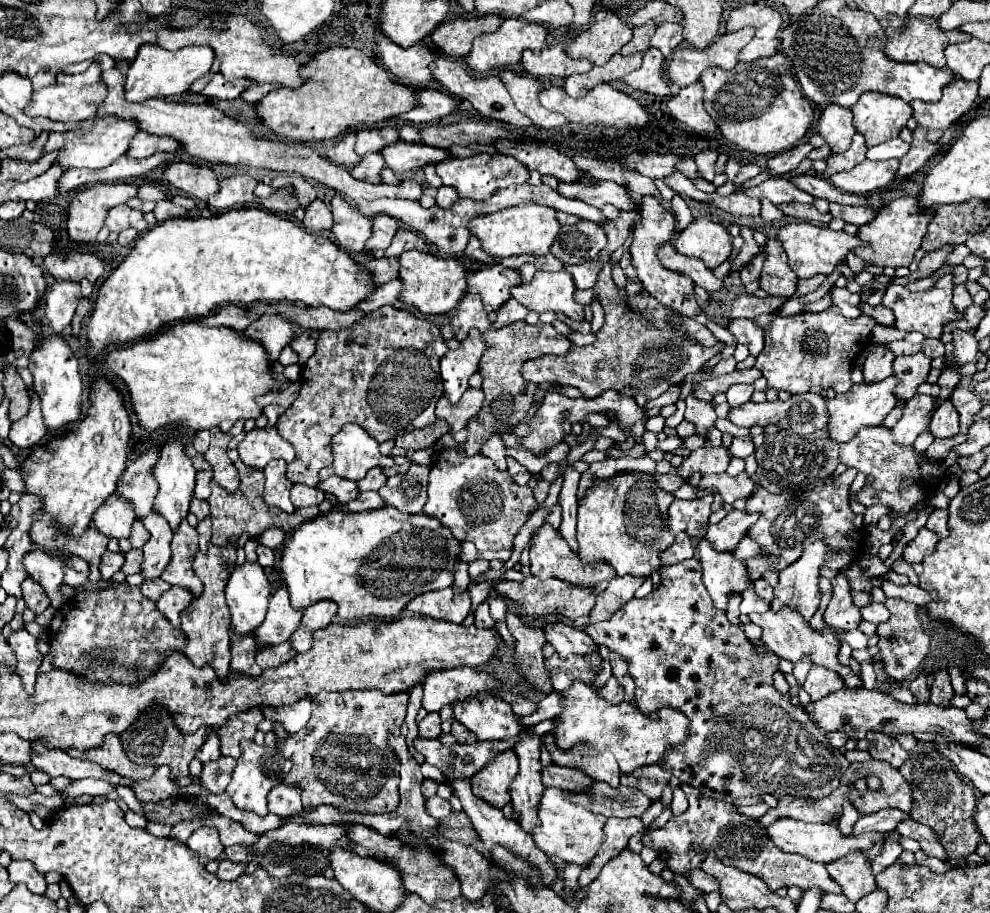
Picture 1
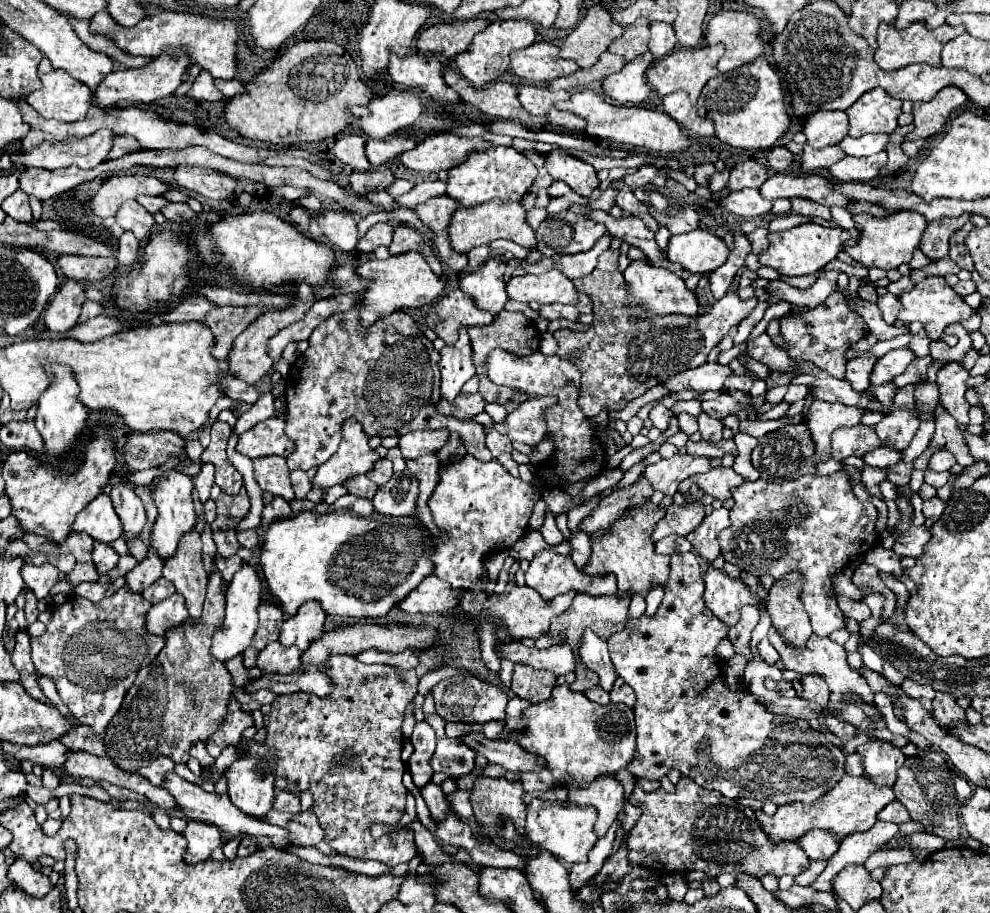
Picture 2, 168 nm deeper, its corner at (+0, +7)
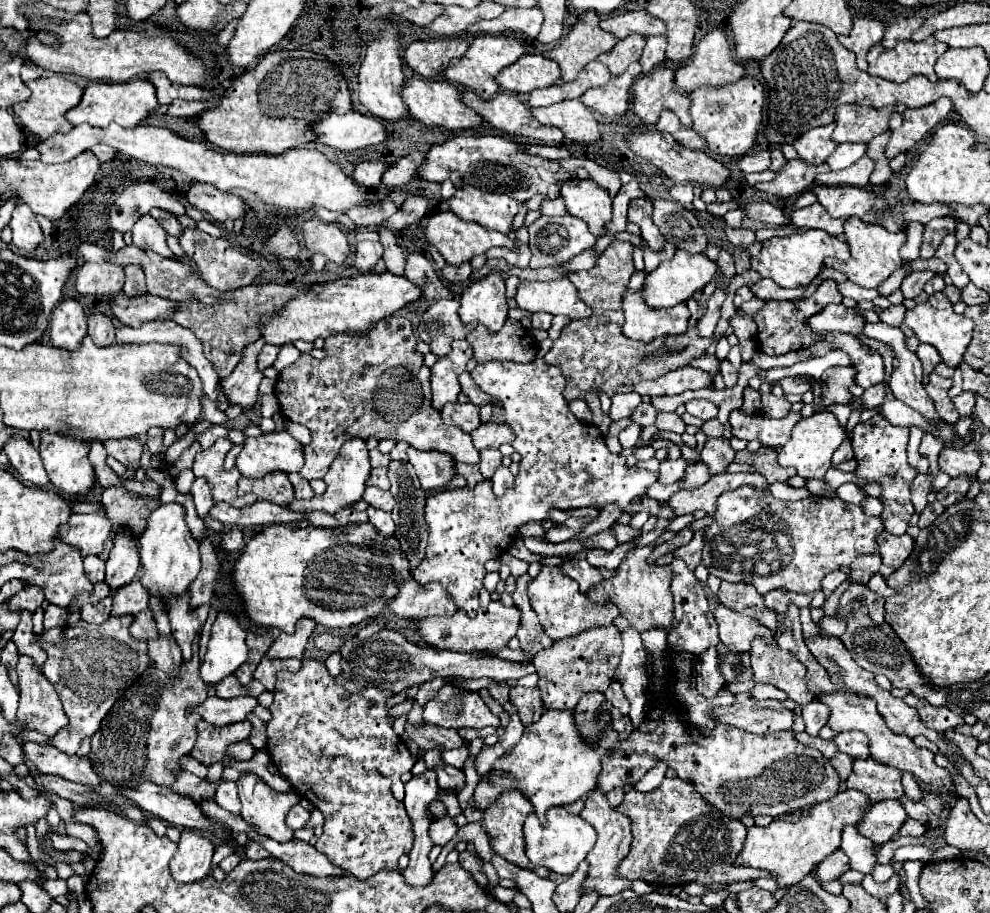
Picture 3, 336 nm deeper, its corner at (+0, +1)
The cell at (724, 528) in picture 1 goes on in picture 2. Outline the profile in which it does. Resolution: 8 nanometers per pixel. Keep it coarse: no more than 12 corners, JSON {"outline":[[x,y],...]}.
{"outline":[[716,509],[686,539],[698,555],[720,555],[718,533],[730,525],[728,509]]}

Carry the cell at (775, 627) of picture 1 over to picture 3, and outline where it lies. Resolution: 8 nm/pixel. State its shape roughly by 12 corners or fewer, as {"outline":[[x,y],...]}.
{"outline":[[834,691],[834,731],[858,729],[874,761],[912,773],[926,789],[958,797],[932,751],[892,733],[874,699]]}

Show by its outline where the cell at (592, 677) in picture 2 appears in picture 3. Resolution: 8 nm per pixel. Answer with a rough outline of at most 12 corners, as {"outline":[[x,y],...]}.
{"outline":[[614,625],[534,655],[544,709],[606,691],[622,639]]}

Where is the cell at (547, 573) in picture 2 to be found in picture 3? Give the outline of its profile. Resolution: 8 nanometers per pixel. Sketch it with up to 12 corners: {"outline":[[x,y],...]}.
{"outline":[[560,567],[528,585],[552,641],[612,625],[618,609],[582,597]]}

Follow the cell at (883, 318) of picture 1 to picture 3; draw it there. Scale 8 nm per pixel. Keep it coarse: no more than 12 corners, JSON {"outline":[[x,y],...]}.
{"outline":[[890,305],[880,313],[880,321],[900,327],[906,307]]}

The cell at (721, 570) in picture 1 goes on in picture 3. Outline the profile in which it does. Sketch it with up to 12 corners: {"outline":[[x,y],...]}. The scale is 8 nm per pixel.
{"outline":[[718,605],[720,641],[732,653],[748,653],[760,637],[772,645],[774,633]]}

